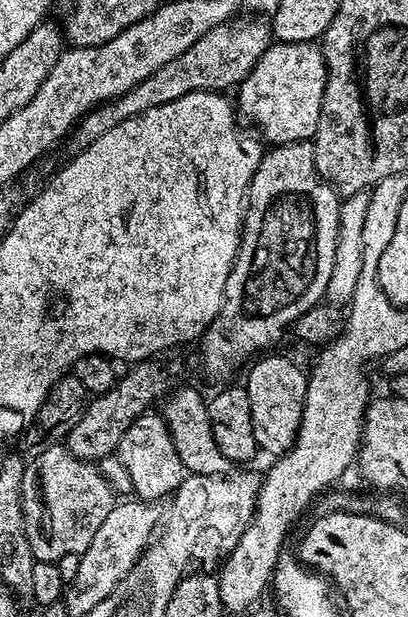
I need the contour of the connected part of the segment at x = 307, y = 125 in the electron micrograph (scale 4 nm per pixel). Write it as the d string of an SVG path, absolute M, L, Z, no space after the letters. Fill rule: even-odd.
M274 41L259 56L259 64L236 87L235 106L246 123L254 122L261 129L260 137L273 146L292 142L308 142L319 128L323 108L323 92L329 79L325 56L313 42Z

